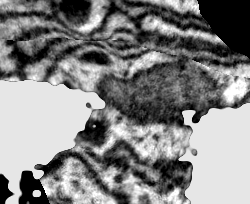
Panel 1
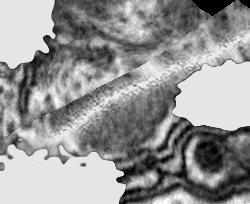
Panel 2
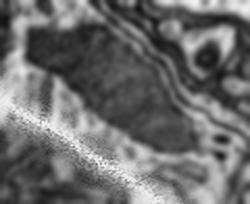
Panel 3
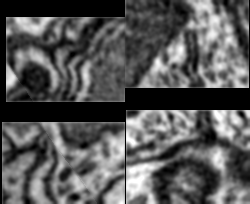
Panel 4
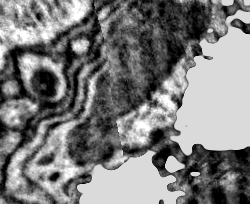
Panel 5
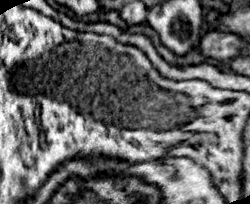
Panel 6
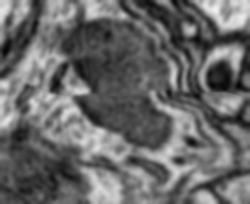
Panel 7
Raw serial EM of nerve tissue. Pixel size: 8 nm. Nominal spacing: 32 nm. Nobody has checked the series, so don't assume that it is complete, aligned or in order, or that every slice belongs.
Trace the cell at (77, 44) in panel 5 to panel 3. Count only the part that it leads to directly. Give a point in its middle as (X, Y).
(205, 50)

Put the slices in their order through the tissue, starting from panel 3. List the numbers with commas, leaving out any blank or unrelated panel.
3, 6, 5, 7, 4, 2, 1

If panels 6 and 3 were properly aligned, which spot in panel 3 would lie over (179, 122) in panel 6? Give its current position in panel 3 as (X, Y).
(177, 146)

